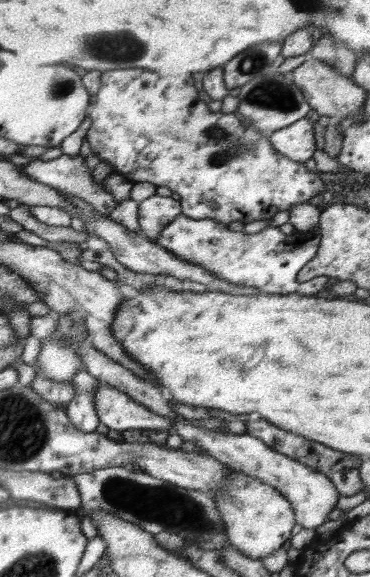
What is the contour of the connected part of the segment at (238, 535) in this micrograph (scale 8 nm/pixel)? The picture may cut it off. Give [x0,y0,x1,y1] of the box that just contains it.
[215,472,296,560]

